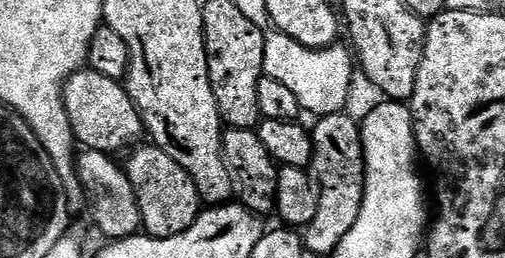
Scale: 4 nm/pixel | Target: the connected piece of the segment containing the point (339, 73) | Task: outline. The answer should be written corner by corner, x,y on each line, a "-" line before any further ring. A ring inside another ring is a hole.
272,29
267,32
264,40
264,73
274,77
274,81
282,81
298,97
301,112
312,114
312,117
322,115
339,115
348,103
348,94
352,91
352,67
354,71
354,55
347,46
333,45
330,47
307,47
282,32

